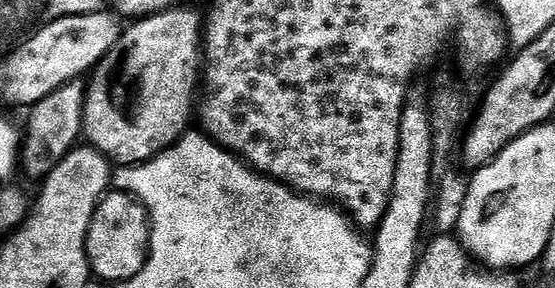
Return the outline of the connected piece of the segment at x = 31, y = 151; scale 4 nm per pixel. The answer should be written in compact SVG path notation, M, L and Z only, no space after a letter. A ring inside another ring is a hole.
M83 79L72 80L58 90L46 94L37 104L31 105L28 116L28 129L22 132L22 172L30 179L39 181L48 175L66 153L77 147L84 131L84 93L86 84Z

